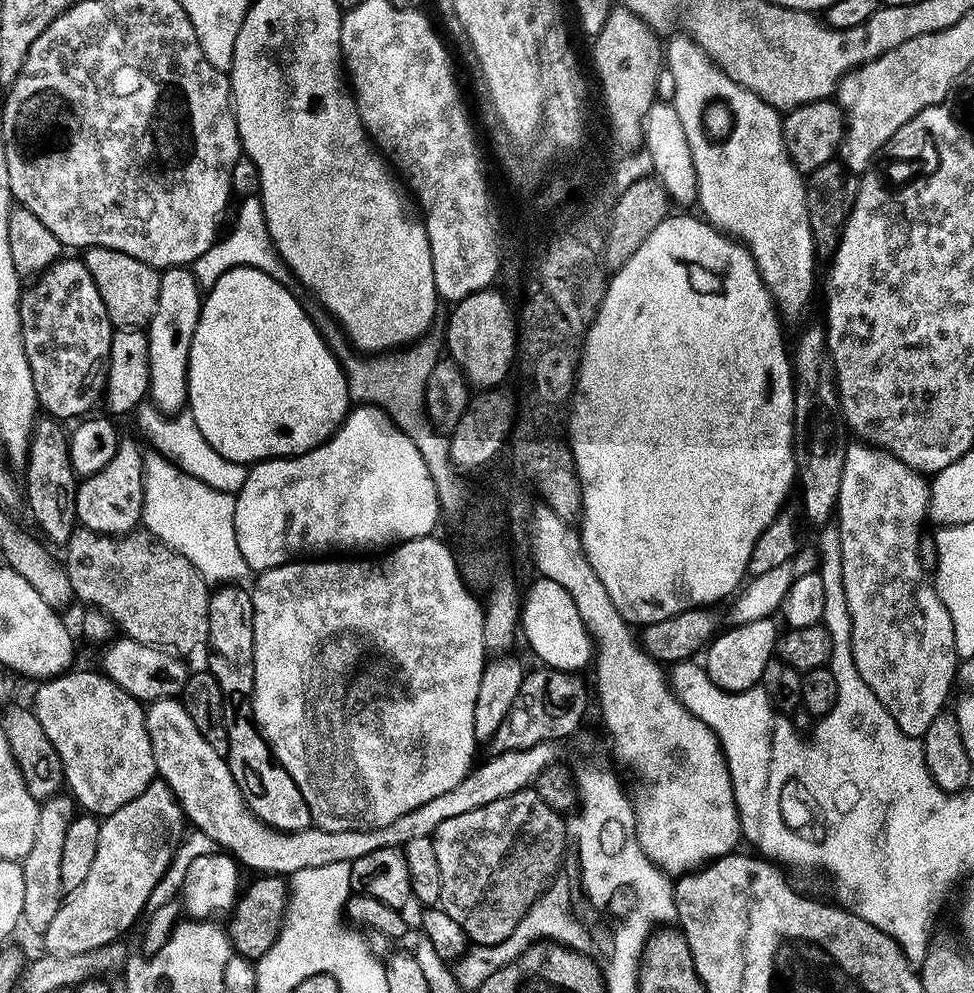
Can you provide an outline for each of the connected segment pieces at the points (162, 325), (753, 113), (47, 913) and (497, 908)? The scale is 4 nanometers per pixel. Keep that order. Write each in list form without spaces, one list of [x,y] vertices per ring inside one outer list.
[[[191,267],[165,268],[160,272],[158,306],[146,325],[150,382],[148,396],[159,412],[180,414],[188,403],[188,355],[198,326],[202,289]]]
[[[685,34],[679,36],[673,35],[672,41],[666,44],[666,64],[670,71],[674,74],[674,86],[670,89],[670,102],[674,106],[675,112],[678,114],[678,122],[682,122],[682,130],[686,134],[686,142],[690,145],[690,154],[694,158],[694,170],[696,171],[696,190],[698,193],[698,208],[701,208],[703,219],[707,220],[713,228],[720,229],[721,232],[735,238],[739,243],[747,248],[748,253],[754,258],[754,262],[760,271],[760,277],[763,278],[764,284],[768,288],[768,293],[772,295],[772,303],[776,305],[779,315],[787,318],[787,316],[800,316],[812,304],[812,295],[816,292],[816,263],[818,257],[816,255],[816,243],[812,237],[812,227],[810,226],[810,218],[808,217],[808,189],[806,180],[802,173],[796,168],[796,164],[792,161],[788,154],[788,146],[784,142],[784,121],[781,113],[773,108],[767,100],[758,98],[758,94],[747,92],[741,84],[731,80],[715,63],[697,45],[691,37]]]
[[[57,794],[40,804],[38,834],[34,838],[34,846],[30,846],[30,854],[26,854],[22,861],[26,878],[23,923],[29,924],[37,934],[43,934],[47,930],[66,897],[66,889],[62,886],[62,842],[74,818],[72,808],[74,809],[73,801],[64,794]]]
[[[532,786],[455,815],[454,818],[446,818],[433,830],[431,837],[434,854],[442,870],[442,894],[438,907],[450,914],[458,926],[462,926],[473,945],[495,946],[510,937],[519,920],[530,910],[531,904],[556,879],[568,849],[565,817],[551,809]]]

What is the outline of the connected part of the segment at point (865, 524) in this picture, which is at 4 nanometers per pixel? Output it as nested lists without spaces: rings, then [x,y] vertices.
[[[863,442],[849,443],[844,450],[844,469],[842,470],[842,482],[838,490],[838,498],[834,509],[835,519],[840,519],[840,553],[842,554],[842,586],[846,590],[846,606],[850,610],[852,619],[852,649],[854,650],[854,666],[858,666],[858,674],[874,690],[878,702],[886,706],[888,713],[898,722],[898,726],[908,736],[923,738],[930,724],[934,722],[940,712],[945,711],[948,695],[952,692],[952,683],[957,683],[958,657],[954,646],[954,622],[950,622],[950,614],[946,606],[940,601],[936,593],[933,581],[924,577],[924,568],[920,565],[920,527],[926,524],[926,517],[930,512],[930,484],[921,473],[915,472],[910,466],[906,466],[898,458],[894,458],[889,452],[883,452],[880,448],[873,448],[871,444]]]

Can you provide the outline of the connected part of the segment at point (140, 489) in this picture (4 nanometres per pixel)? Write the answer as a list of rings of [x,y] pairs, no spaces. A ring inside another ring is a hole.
[[[121,439],[114,458],[106,462],[101,472],[83,477],[76,486],[76,518],[81,528],[97,532],[99,536],[126,536],[137,531],[144,514],[144,458],[145,453],[132,440]]]

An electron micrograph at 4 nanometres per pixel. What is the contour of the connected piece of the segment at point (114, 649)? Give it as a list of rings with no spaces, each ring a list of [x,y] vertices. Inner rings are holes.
[[[127,638],[113,639],[104,650],[103,674],[118,686],[122,686],[122,690],[126,690],[136,700],[151,702],[183,697],[190,669],[187,663],[173,652],[165,652],[162,648],[146,646],[142,642]]]

